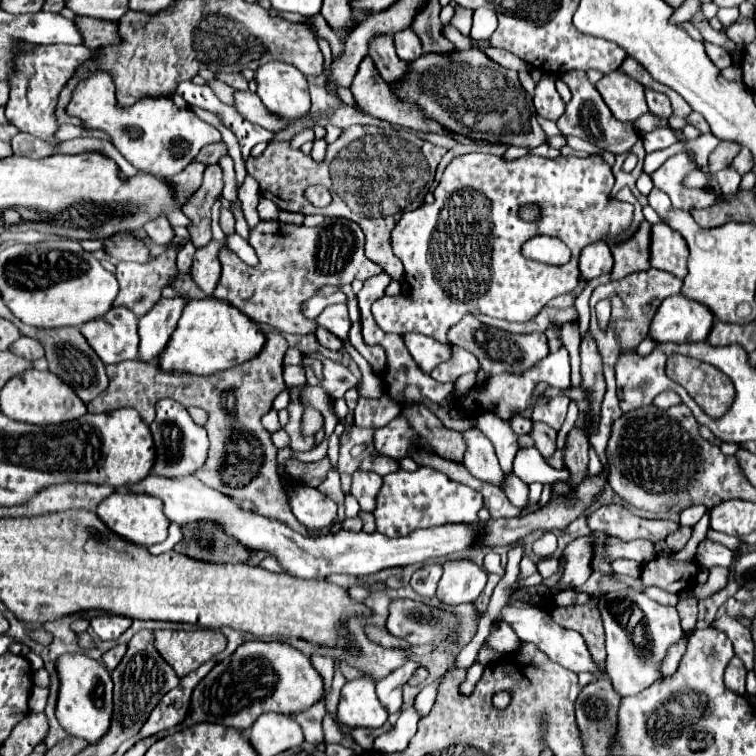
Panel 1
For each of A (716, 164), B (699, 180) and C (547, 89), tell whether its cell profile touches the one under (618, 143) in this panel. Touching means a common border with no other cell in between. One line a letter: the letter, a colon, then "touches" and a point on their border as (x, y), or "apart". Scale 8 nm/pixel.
A: apart
B: apart
C: touches (561, 114)

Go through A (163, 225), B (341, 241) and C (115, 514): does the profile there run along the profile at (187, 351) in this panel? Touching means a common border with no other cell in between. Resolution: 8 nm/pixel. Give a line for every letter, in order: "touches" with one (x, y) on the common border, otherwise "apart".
A: apart
B: touches (236, 307)
C: apart

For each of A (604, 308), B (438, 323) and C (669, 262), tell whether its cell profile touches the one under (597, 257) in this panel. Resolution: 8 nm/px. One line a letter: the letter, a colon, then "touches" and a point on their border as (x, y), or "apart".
A: apart
B: touches (581, 252)
C: apart

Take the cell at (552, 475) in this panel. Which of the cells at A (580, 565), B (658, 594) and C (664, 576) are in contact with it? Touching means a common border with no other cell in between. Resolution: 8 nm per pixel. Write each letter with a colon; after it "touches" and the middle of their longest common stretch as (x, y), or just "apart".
A: apart
B: apart
C: apart

